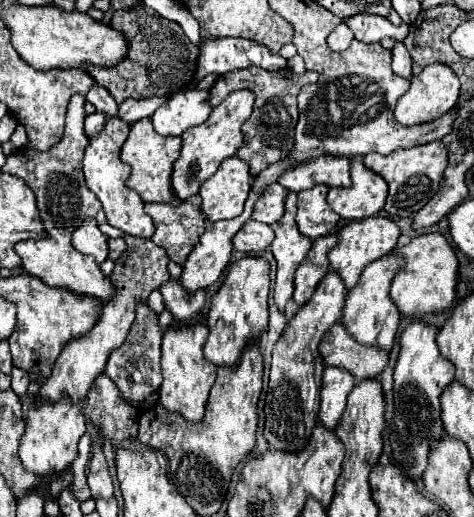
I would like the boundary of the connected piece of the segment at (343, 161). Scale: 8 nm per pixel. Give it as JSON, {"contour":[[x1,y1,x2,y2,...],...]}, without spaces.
{"contour":[[317,158,315,162,305,162,289,174,279,178,291,192,309,190,317,184,325,184,329,188,349,188,351,186,351,162,347,158]]}

